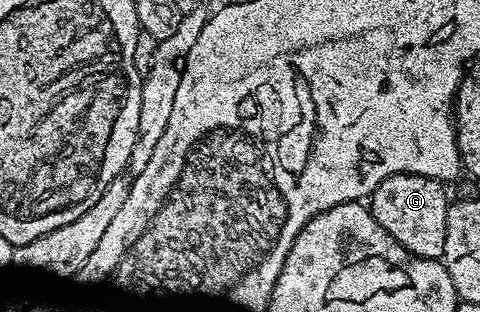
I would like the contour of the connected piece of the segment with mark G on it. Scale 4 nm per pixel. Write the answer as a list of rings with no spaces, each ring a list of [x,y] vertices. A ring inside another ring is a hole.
[[[404,172],[393,174],[389,178],[385,178],[385,182],[381,182],[377,186],[377,190],[371,193],[369,207],[373,218],[377,218],[380,226],[401,246],[405,246],[405,250],[409,250],[414,256],[438,260],[445,250],[446,212],[449,205],[449,197],[447,198],[447,192],[443,188],[446,187],[440,181],[428,176],[405,174]]]

